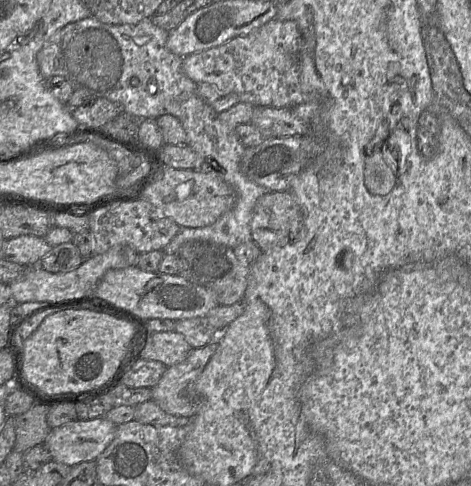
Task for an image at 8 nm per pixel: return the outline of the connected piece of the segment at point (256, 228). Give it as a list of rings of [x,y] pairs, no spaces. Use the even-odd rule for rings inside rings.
[[[290,190],[268,192],[257,199],[250,226],[253,241],[264,252],[295,240],[302,231],[303,213]]]

